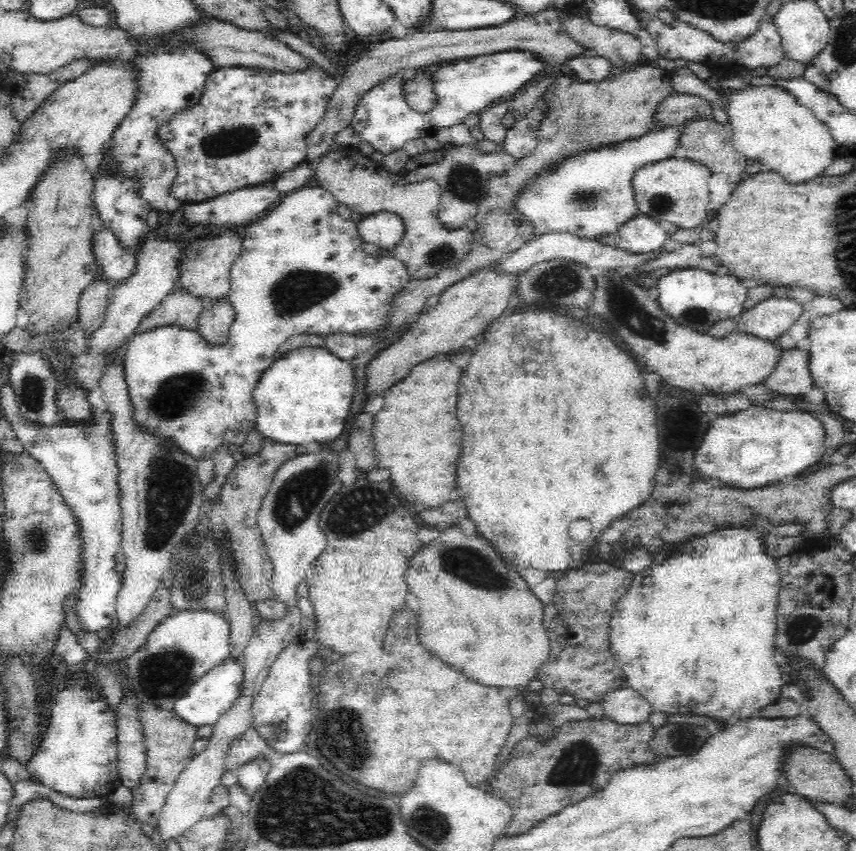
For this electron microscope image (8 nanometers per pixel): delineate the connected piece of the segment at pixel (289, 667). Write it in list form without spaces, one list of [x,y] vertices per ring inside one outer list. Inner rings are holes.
[[[299,635],[276,656],[276,660],[264,679],[260,692],[251,703],[253,727],[266,744],[278,754],[292,754],[302,750],[309,728],[312,726],[311,674],[308,664],[317,654],[320,645],[314,637]]]

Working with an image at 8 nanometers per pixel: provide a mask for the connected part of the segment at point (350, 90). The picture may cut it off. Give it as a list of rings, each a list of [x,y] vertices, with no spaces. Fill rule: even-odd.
[[[542,10],[538,13],[526,14],[514,18],[500,26],[470,30],[424,30],[407,34],[402,38],[391,38],[374,48],[360,52],[352,58],[352,62],[342,65],[338,73],[337,85],[326,105],[322,118],[305,136],[307,145],[306,163],[326,156],[334,144],[334,136],[349,126],[353,115],[353,106],[361,94],[370,90],[376,83],[400,73],[432,64],[444,63],[464,57],[475,57],[481,54],[494,54],[508,50],[529,52],[541,58],[544,64],[563,64],[577,56],[589,54],[582,43],[576,42],[566,34],[558,24],[557,10]]]

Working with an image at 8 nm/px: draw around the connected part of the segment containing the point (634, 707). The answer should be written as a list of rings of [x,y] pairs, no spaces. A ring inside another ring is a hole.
[[[630,685],[610,692],[602,703],[604,717],[622,725],[648,720],[652,706]]]

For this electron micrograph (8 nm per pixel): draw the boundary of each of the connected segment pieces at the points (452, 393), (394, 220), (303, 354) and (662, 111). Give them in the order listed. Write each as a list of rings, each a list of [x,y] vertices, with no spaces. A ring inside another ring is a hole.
[[[446,357],[421,362],[410,370],[408,378],[384,392],[384,408],[373,416],[380,464],[390,470],[394,486],[406,500],[424,504],[426,508],[444,504],[456,488],[456,462],[462,446],[462,430],[456,420],[458,378],[460,368]]]
[[[385,211],[362,219],[357,224],[357,231],[364,242],[392,250],[404,238],[406,225],[400,216]]]
[[[324,347],[298,348],[290,350],[282,357],[276,357],[268,370],[264,370],[262,378],[252,391],[256,407],[255,429],[263,434],[264,438],[280,444],[330,444],[334,442],[346,428],[346,416],[350,414],[350,406],[354,400],[355,380],[360,375],[354,372],[349,361],[340,360],[330,354]]]
[[[675,92],[664,98],[656,108],[656,128],[709,118],[711,113],[712,105],[704,98]]]

